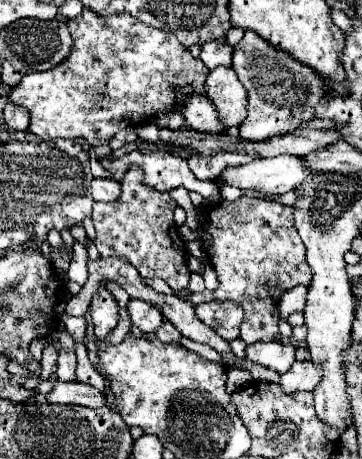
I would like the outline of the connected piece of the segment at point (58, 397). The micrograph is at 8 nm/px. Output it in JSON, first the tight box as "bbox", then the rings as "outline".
{"bbox":[48,382,104,408],"outline":[[[56,382],[54,390],[48,394],[48,402],[102,408],[104,392],[94,388],[92,384],[84,384],[84,382]]]}

